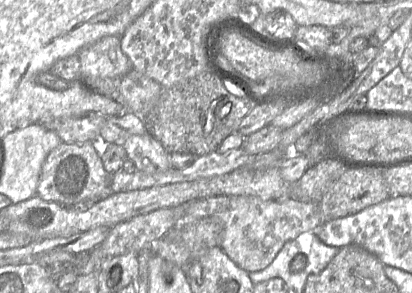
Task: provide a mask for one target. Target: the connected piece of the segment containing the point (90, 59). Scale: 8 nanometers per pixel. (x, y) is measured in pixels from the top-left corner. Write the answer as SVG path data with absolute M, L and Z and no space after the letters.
M105 36L76 53L82 67L82 82L91 90L115 99L119 80L132 68L132 63L123 52L119 36Z

